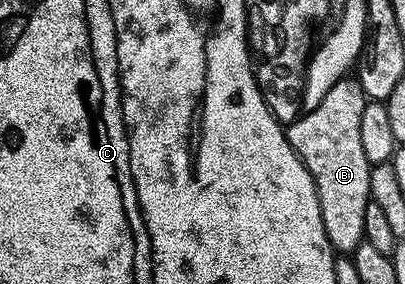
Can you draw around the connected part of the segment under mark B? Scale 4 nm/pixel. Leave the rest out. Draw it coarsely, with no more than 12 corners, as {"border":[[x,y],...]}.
{"border":[[343,80],[289,143],[303,160],[336,254],[367,236],[368,90]]}

